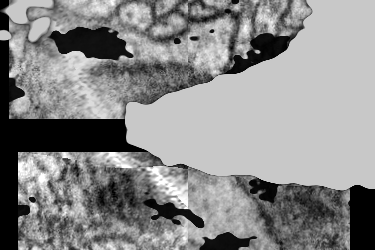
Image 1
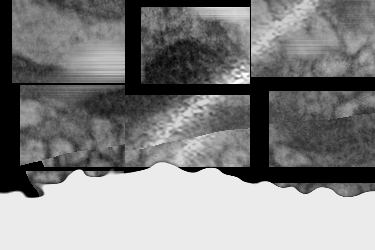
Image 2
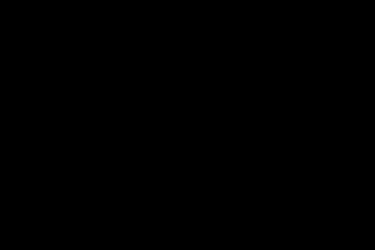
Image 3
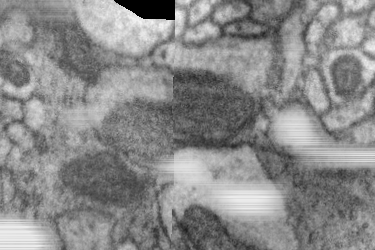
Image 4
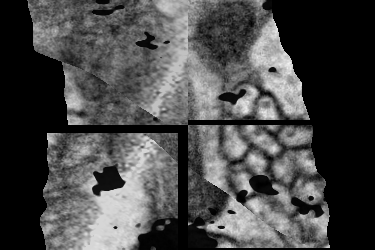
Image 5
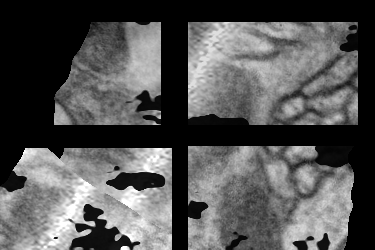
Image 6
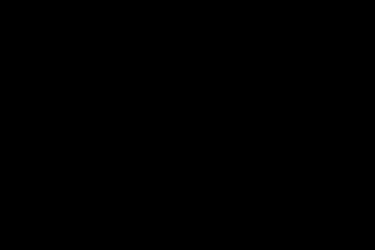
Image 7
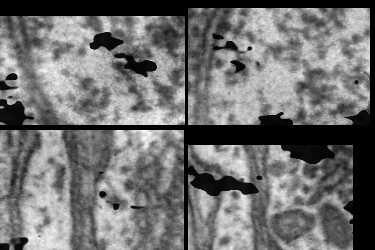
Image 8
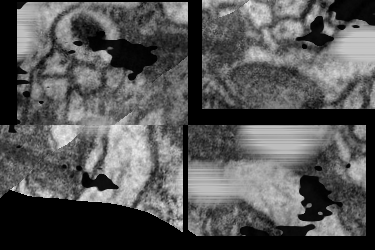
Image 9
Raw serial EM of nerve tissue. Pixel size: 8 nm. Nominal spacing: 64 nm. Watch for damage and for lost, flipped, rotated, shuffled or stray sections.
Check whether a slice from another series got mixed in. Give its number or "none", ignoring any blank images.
8

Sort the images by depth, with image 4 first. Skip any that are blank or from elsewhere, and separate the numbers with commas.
4, 1, 5, 6, 9, 2

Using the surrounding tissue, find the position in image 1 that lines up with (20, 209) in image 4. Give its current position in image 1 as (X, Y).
(47, 233)

